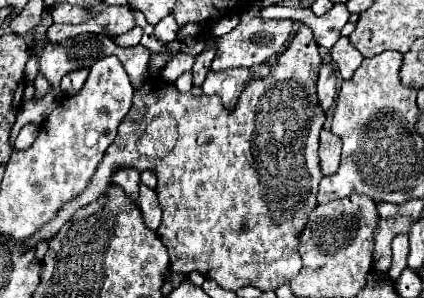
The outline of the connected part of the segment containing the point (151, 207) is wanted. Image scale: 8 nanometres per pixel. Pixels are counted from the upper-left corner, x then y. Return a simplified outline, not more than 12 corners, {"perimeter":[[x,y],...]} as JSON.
{"perimeter":[[140,184],[140,212],[156,232],[162,222],[156,192]]}

